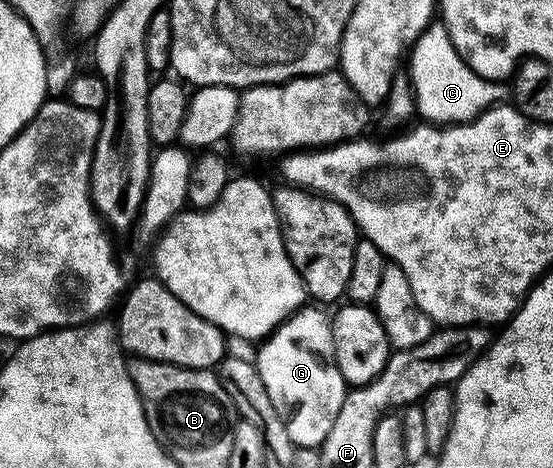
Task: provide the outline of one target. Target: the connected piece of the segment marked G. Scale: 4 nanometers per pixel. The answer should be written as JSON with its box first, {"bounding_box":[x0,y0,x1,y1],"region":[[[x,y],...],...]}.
{"bounding_box":[257,310,349,449],"region":[[[300,310],[287,317],[265,342],[258,345],[259,360],[257,367],[265,382],[265,390],[269,390],[269,398],[273,398],[273,406],[278,412],[285,413],[289,438],[296,449],[318,449],[325,442],[329,430],[333,430],[333,422],[341,410],[341,402],[349,391],[349,385],[344,382],[341,370],[334,362],[333,334],[331,320],[323,312],[307,312]]]}

